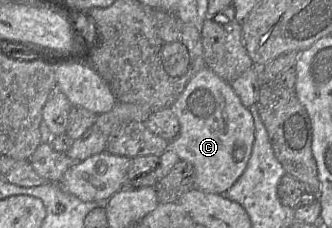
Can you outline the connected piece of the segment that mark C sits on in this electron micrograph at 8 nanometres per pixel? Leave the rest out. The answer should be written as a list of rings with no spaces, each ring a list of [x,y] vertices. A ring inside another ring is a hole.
[[[204,66],[171,105],[180,124],[178,136],[170,142],[180,160],[190,163],[195,172],[194,187],[201,191],[224,194],[247,167],[255,139],[253,117],[230,83]]]

